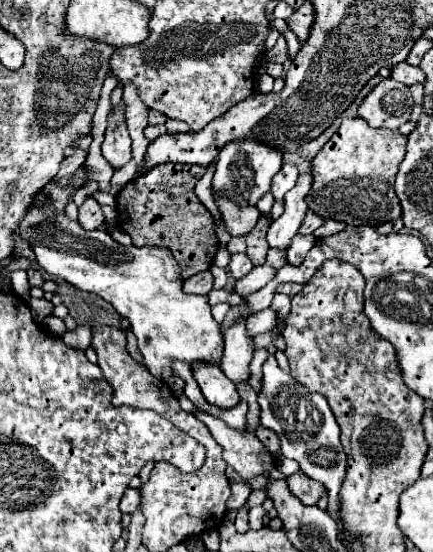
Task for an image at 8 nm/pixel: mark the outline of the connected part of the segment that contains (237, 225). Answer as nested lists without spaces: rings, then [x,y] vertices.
[[[216,197],[214,203],[218,205],[218,211],[222,213],[230,235],[248,235],[258,223],[260,211],[256,207],[234,205],[234,201],[226,201],[226,197]]]

